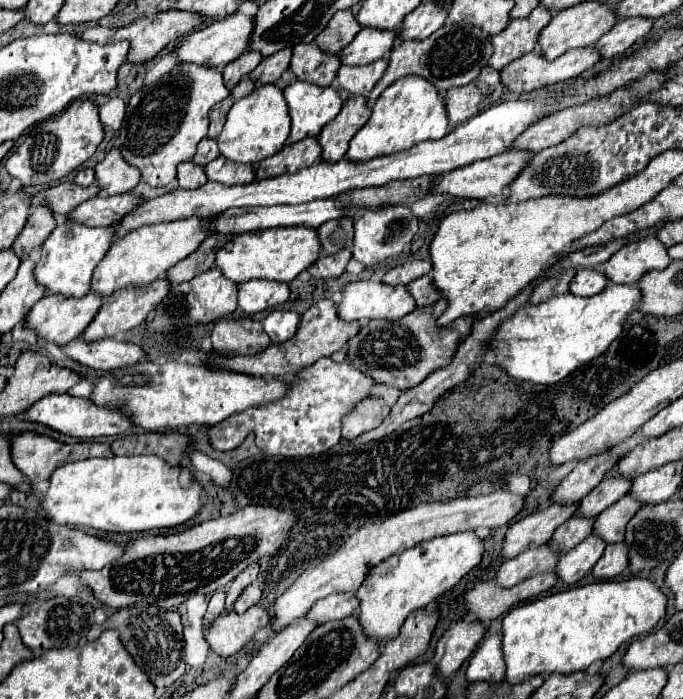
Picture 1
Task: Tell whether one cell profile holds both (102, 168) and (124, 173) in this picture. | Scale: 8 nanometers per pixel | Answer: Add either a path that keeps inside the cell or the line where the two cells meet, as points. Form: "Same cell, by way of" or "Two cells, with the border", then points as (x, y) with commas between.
Same cell, by way of (112, 176)

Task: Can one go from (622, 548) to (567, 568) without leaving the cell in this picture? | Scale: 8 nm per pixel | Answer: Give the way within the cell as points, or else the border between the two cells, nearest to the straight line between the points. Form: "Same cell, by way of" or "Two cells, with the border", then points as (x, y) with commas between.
Two cells, with the border (590, 576), (596, 562), (604, 555), (607, 544)

